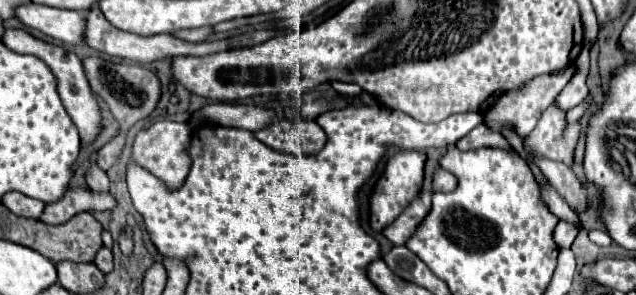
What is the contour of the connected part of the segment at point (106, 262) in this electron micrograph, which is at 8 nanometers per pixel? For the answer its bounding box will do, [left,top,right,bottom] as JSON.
[95,248,113,274]

